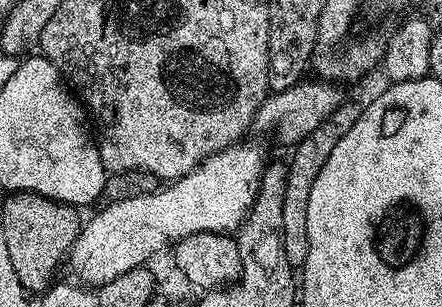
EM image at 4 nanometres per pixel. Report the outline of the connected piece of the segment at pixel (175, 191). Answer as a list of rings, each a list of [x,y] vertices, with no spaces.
[[[238,142],[229,145],[221,152],[208,156],[199,167],[181,176],[175,181],[158,187],[151,194],[139,194],[139,198],[123,198],[123,202],[109,202],[102,212],[86,219],[81,225],[81,232],[75,238],[74,246],[67,257],[67,264],[73,267],[78,281],[89,286],[100,286],[111,282],[119,274],[148,265],[155,255],[166,251],[177,241],[194,236],[200,232],[233,234],[245,223],[249,211],[257,197],[261,185],[261,176],[267,167],[267,159],[253,144]]]

